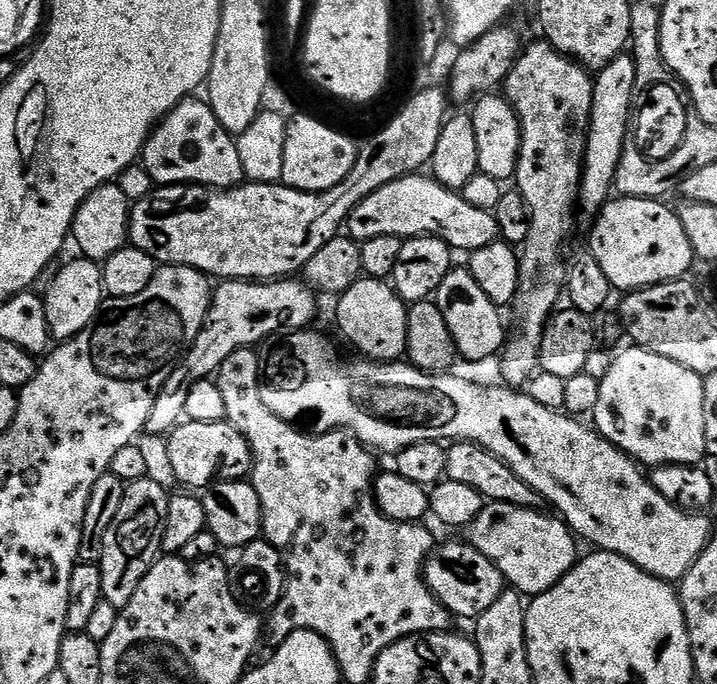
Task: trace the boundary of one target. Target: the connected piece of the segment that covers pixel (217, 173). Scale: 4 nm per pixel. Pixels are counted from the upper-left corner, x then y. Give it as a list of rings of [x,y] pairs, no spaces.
[[[189,98],[178,102],[172,112],[167,112],[148,135],[144,144],[142,163],[150,174],[153,185],[202,184],[209,188],[235,188],[245,183],[237,141],[214,118],[214,110],[207,99]]]

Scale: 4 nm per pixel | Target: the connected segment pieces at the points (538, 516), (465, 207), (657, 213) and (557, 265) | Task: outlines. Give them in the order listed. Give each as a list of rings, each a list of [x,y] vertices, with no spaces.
[[[485,503],[482,514],[470,526],[470,542],[498,566],[505,581],[525,597],[550,590],[578,563],[577,537],[563,519],[543,516],[543,511],[517,504]]]
[[[428,174],[400,177],[380,189],[374,190],[366,199],[354,206],[346,221],[346,232],[357,242],[378,238],[378,234],[394,234],[401,238],[438,236],[441,240],[446,241],[449,248],[457,253],[464,252],[463,254],[477,252],[501,239],[500,227],[495,215],[489,209],[479,208],[470,202],[466,202],[459,191],[442,186]]]
[[[616,198],[604,205],[595,217],[596,225],[592,228],[592,244],[590,250],[594,258],[598,258],[598,266],[610,278],[613,289],[643,290],[655,284],[665,284],[667,280],[678,280],[689,275],[688,267],[694,264],[690,238],[686,238],[686,230],[682,230],[682,222],[675,211],[655,200],[630,200]]]
[[[539,42],[540,44],[532,44],[523,49],[516,60],[516,64],[510,70],[507,78],[502,85],[503,95],[506,97],[513,110],[516,111],[516,116],[520,119],[520,157],[516,159],[516,175],[514,177],[515,191],[522,194],[522,198],[528,207],[528,237],[522,246],[520,257],[520,289],[516,292],[514,301],[514,309],[516,308],[516,320],[520,323],[520,333],[517,336],[509,335],[506,343],[499,353],[498,361],[500,360],[500,376],[505,385],[508,386],[524,386],[527,385],[529,378],[537,371],[540,362],[540,336],[544,333],[544,326],[548,321],[548,317],[552,315],[557,307],[556,299],[561,299],[561,288],[564,282],[564,264],[560,260],[560,247],[564,244],[564,239],[572,232],[572,207],[575,209],[578,204],[580,195],[580,175],[584,172],[584,147],[588,141],[588,123],[590,122],[590,114],[592,113],[592,82],[593,77],[590,75],[589,69],[582,67],[581,64],[570,59],[569,56],[564,56],[559,50],[553,48],[547,42]]]

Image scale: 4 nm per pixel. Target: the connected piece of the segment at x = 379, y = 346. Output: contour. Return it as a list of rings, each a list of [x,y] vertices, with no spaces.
[[[362,278],[350,290],[340,293],[335,304],[336,324],[361,357],[396,362],[407,353],[409,305],[400,299],[391,283]]]

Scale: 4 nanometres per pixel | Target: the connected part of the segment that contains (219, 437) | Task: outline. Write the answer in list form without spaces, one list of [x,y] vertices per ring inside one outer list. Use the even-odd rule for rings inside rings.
[[[227,420],[183,421],[169,433],[168,462],[177,480],[192,490],[204,490],[220,480],[243,480],[252,469],[252,452],[243,434]]]

